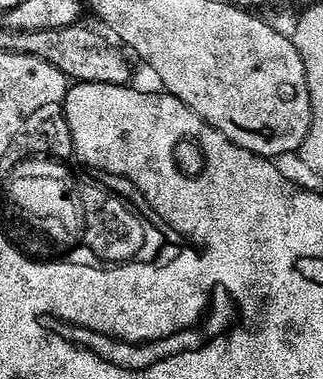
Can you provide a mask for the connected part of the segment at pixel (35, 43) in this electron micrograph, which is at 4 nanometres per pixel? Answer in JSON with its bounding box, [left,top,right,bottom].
[19,20,133,84]

